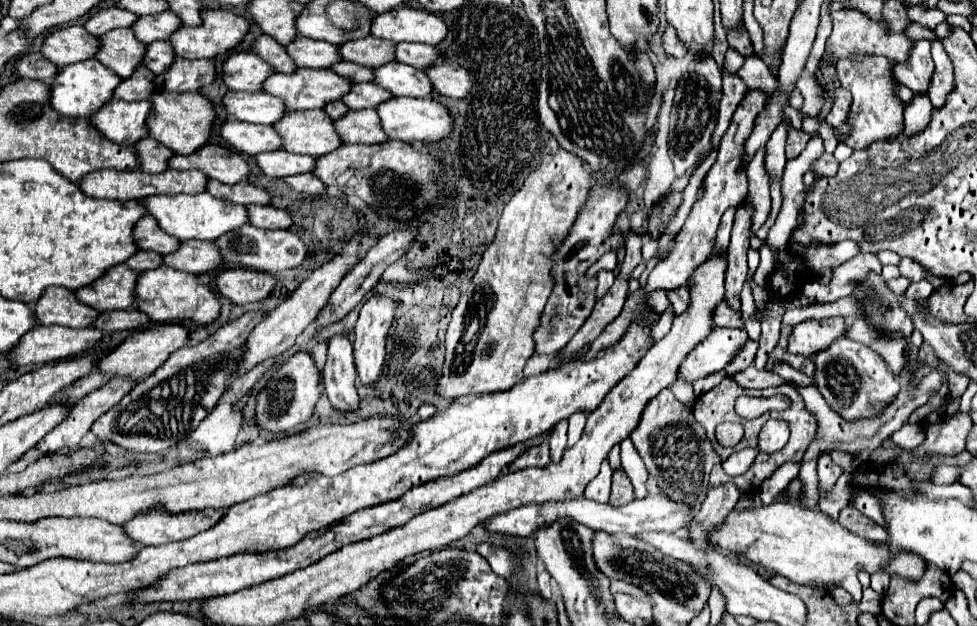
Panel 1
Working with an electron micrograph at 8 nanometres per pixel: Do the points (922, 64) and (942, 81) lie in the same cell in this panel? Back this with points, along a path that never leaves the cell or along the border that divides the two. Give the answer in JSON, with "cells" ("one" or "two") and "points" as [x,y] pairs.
{"cells":"two","points":[[928,91],[930,75],[933,75],[934,70],[934,62],[930,53],[931,41]]}

